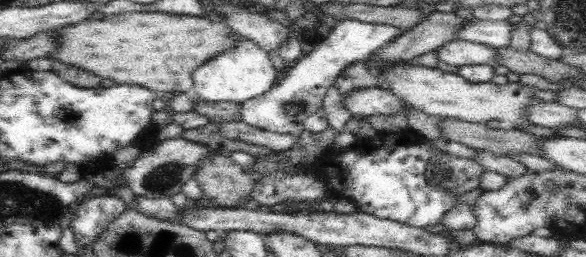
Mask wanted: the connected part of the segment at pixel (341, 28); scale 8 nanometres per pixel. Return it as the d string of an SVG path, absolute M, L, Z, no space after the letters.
M350 18L338 20L336 23L334 28L311 45L312 52L290 64L290 68L278 76L274 86L266 93L238 104L240 118L246 124L280 134L299 133L304 129L304 123L309 116L322 111L326 89L332 86L342 69L346 69L351 62L366 62L363 61L365 58L401 32L387 23L358 22Z

